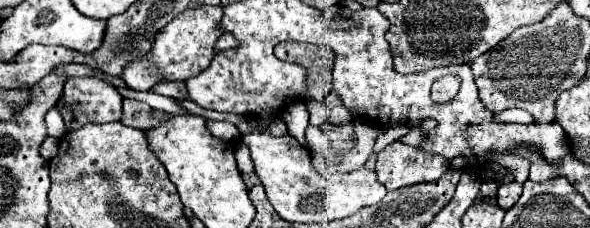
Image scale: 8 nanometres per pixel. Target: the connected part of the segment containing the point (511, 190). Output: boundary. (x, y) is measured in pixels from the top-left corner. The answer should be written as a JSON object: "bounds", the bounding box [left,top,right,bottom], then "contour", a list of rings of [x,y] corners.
{"bounds":[496,183,522,211],"contour":[[[504,183],[500,185],[498,189],[498,195],[496,195],[496,205],[502,207],[504,211],[508,211],[512,205],[516,205],[516,201],[520,199],[522,195],[522,185],[520,183]]]}

